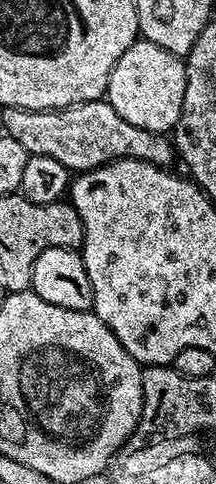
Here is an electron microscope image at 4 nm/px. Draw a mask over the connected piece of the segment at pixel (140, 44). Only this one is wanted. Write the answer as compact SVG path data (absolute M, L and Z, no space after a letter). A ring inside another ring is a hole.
M139 37L127 49L124 57L120 57L120 61L116 61L106 86L104 98L106 102L112 105L112 109L116 109L116 113L120 113L120 117L124 117L124 121L129 121L140 129L170 133L173 132L174 126L178 123L178 118L182 112L185 88L185 62L179 56L168 53L168 49L160 49L160 45Z

